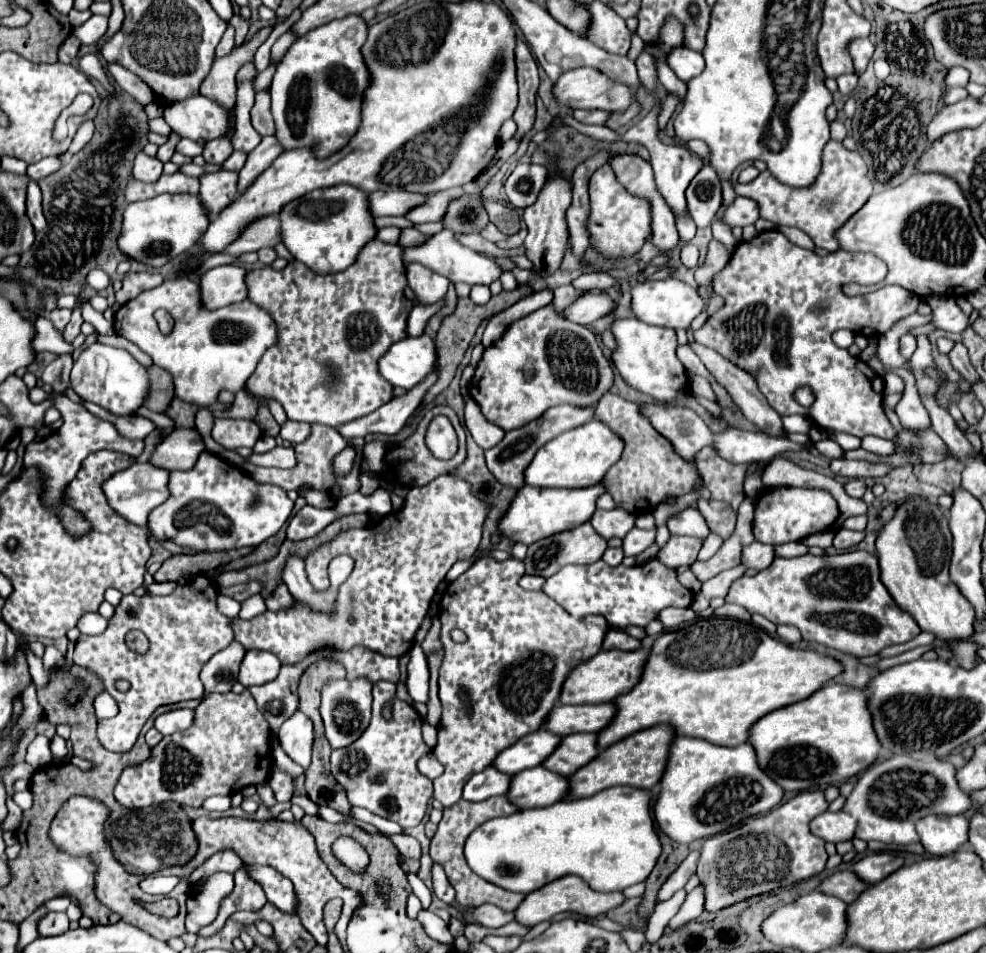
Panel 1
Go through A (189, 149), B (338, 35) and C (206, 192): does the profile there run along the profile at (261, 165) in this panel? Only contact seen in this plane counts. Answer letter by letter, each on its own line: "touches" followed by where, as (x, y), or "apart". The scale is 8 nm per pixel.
A: apart
B: touches (278, 142)
C: touches (236, 184)

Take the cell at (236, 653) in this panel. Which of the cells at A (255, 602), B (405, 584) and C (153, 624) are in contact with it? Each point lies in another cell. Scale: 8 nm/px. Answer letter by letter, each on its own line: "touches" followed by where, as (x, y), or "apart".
A: apart
B: touches (240, 645)
C: touches (207, 661)

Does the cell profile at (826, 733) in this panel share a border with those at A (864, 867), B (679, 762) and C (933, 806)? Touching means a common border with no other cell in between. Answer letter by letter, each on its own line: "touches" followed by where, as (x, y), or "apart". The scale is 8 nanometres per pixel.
A: apart
B: touches (761, 769)
C: touches (865, 769)

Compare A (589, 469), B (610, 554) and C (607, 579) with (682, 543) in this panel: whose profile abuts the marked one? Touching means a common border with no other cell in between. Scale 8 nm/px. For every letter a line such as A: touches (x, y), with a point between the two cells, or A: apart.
A: apart
B: apart
C: touches (666, 565)

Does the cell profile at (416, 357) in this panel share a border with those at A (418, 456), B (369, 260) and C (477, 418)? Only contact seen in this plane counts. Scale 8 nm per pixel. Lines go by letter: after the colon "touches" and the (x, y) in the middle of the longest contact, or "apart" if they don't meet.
A: apart
B: touches (378, 360)
C: apart

